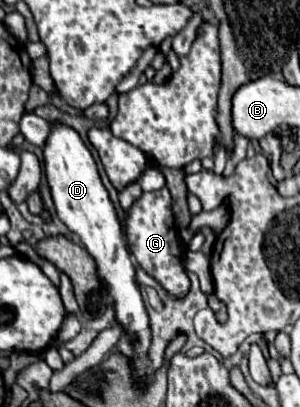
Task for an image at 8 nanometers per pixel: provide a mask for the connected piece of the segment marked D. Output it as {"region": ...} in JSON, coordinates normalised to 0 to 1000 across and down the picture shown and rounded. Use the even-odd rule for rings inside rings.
{"region":[[[170,302],[170,327],[143,356],[143,400],[150,400],[150,435],[183,494],[183,514],[197,538],[230,558],[243,577],[257,577],[303,631],[323,641],[323,666],[337,690],[370,710],[370,730],[383,740],[383,769],[390,784],[430,808],[437,823],[450,823],[450,857],[457,877],[443,882],[443,907],[457,936],[483,931],[483,916],[497,907],[497,887],[483,882],[483,867],[503,843],[497,818],[497,779],[470,735],[463,700],[450,690],[450,661],[443,636],[410,597],[403,553],[383,523],[383,509],[337,450],[323,405],[310,396],[303,371],[283,361],[263,327],[217,307],[217,302]]]}

